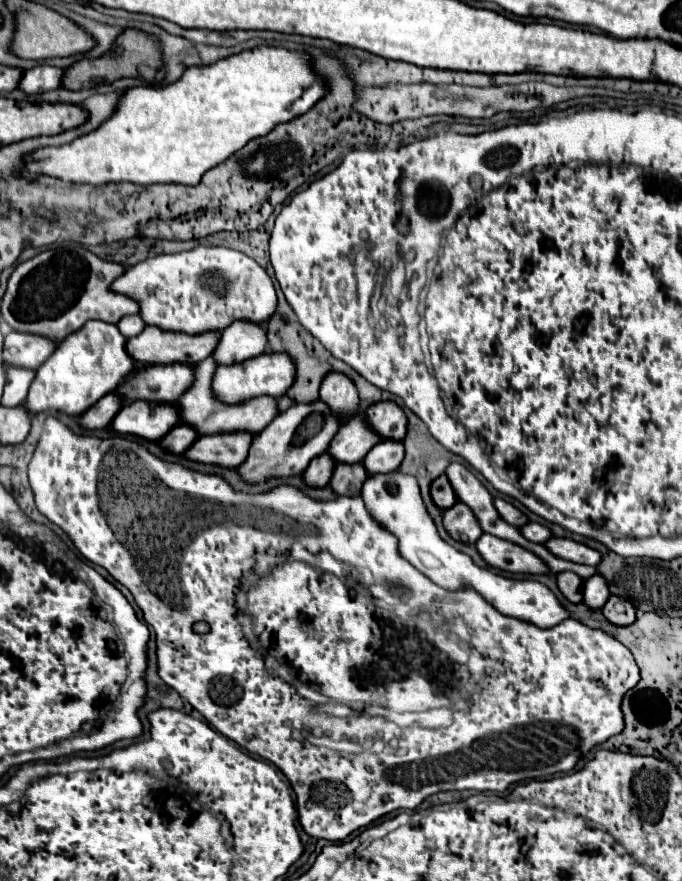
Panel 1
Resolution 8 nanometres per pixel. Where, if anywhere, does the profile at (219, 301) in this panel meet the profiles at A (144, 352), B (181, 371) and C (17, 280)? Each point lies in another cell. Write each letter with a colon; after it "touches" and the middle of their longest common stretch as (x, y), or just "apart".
A: touches (182, 331)
B: apart
C: touches (124, 294)

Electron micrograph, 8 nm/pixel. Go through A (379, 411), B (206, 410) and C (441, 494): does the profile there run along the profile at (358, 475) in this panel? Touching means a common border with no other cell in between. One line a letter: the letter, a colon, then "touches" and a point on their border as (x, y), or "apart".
A: apart
B: apart
C: apart

